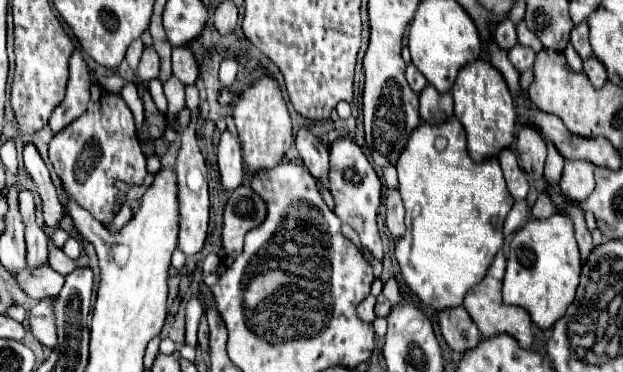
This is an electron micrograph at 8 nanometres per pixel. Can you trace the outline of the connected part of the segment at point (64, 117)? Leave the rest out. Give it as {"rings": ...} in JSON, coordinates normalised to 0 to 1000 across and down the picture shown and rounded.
{"rings":[[[120,132],[112,153],[112,228],[106,239],[106,272],[93,282],[93,293],[80,315],[83,358],[100,352],[106,336],[122,325],[141,282],[144,266],[144,196],[127,132]]]}

